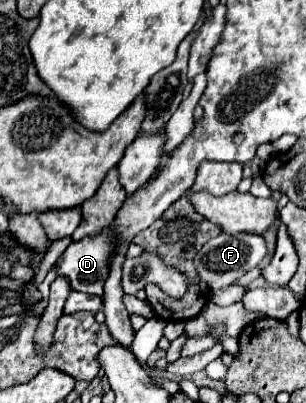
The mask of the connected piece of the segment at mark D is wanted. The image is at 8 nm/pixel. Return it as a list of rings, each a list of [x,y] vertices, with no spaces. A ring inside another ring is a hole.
[[[102,230],[100,234],[96,234],[94,238],[84,238],[80,242],[70,244],[64,254],[58,258],[56,262],[56,274],[66,278],[70,282],[70,288],[76,292],[86,292],[86,294],[94,294],[94,296],[102,296],[102,288],[104,288],[104,280],[108,276],[108,258],[112,256],[112,236]]]

